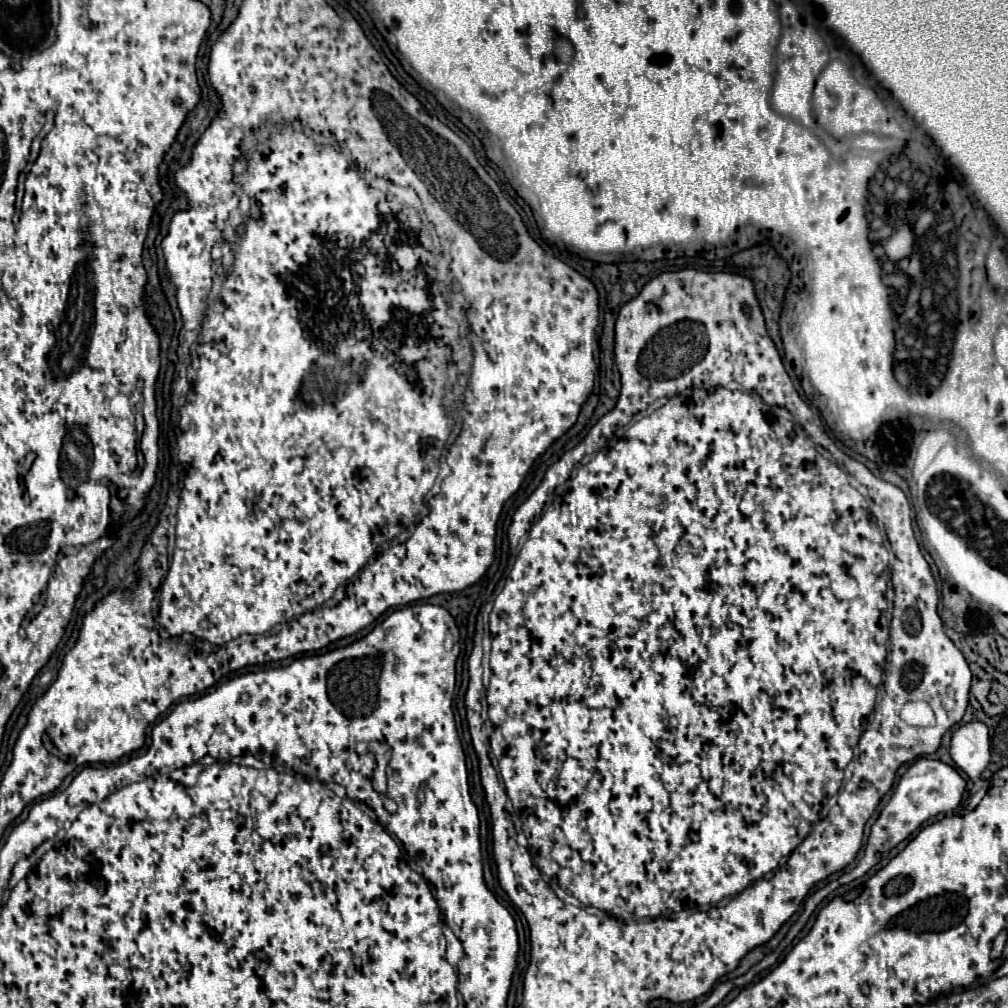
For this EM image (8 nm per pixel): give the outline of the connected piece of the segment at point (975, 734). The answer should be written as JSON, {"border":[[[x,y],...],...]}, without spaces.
{"border":[[[967,722],[959,726],[951,736],[951,758],[959,770],[963,770],[973,781],[970,794],[989,785],[989,781],[979,778],[987,768],[991,758],[989,730],[983,722]]]}

